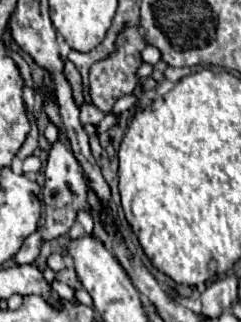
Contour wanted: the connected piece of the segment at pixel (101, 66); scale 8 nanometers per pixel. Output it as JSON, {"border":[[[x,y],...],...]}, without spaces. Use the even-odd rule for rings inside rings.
{"border":[[[123,26],[121,28],[121,32],[117,34],[115,52],[109,54],[107,58],[95,62],[89,70],[89,94],[91,94],[93,106],[97,106],[101,112],[111,112],[115,100],[135,92],[135,88],[141,82],[139,76],[137,76],[137,70],[143,64],[141,52],[143,52],[145,46],[147,46],[147,40],[137,26]]]}

